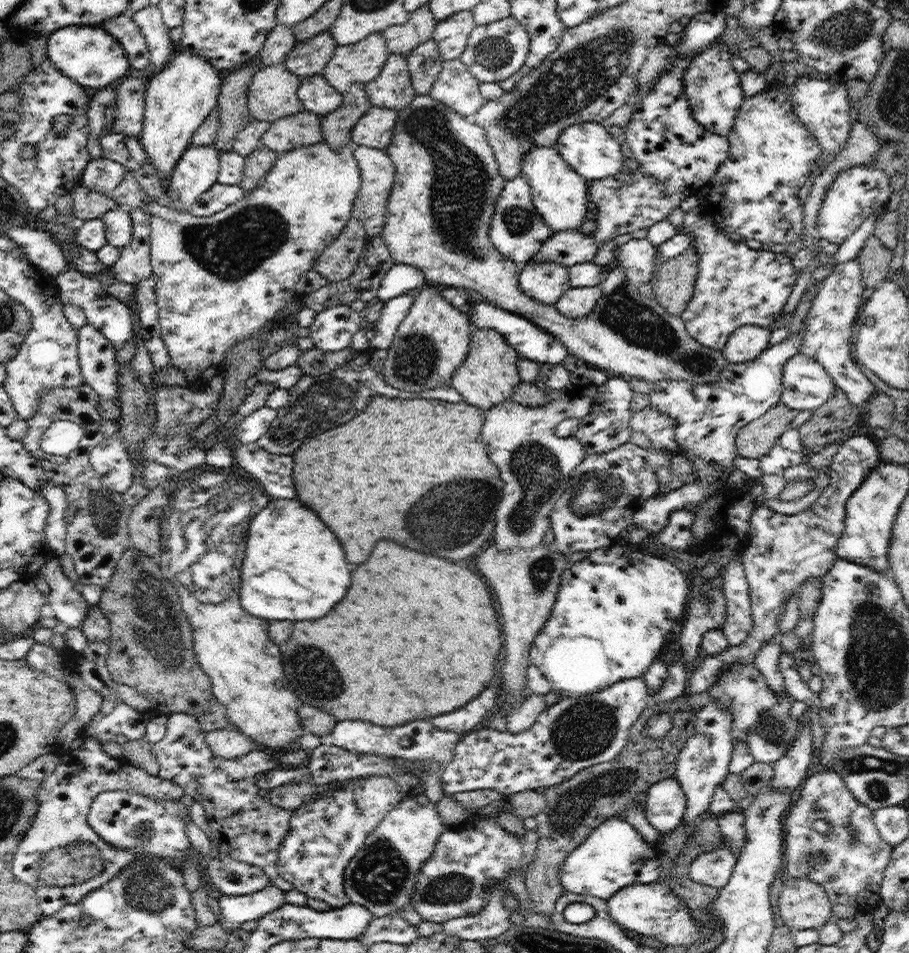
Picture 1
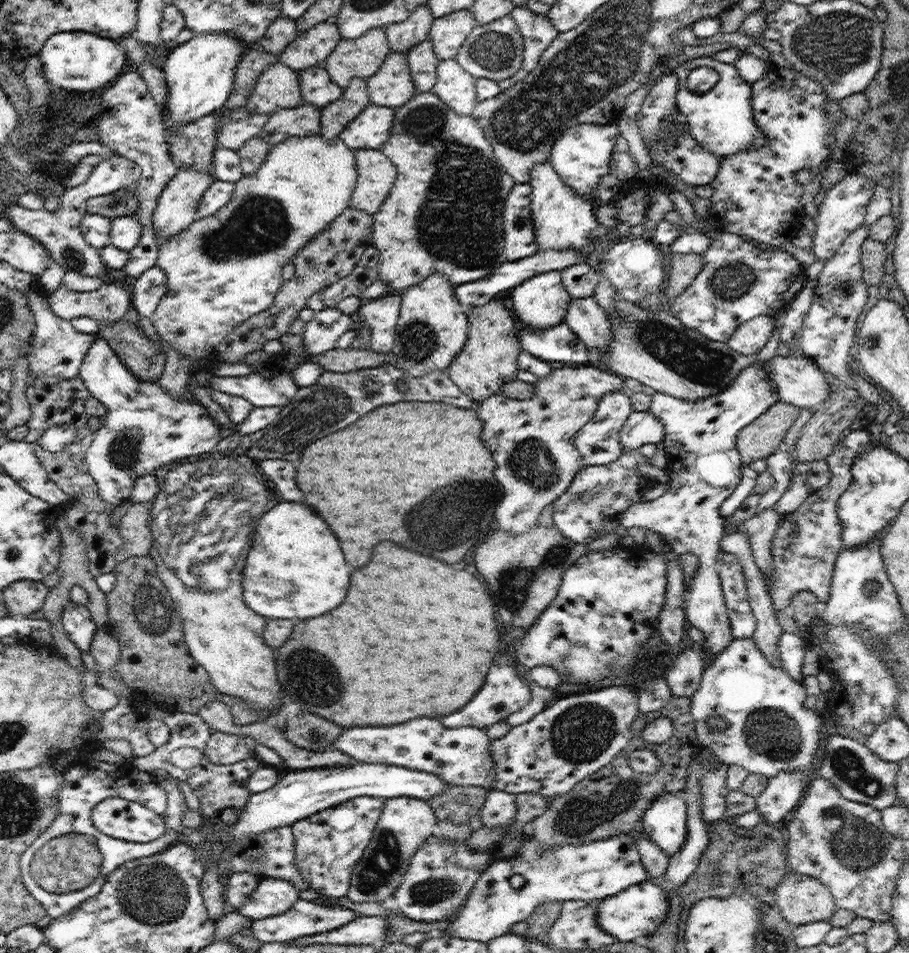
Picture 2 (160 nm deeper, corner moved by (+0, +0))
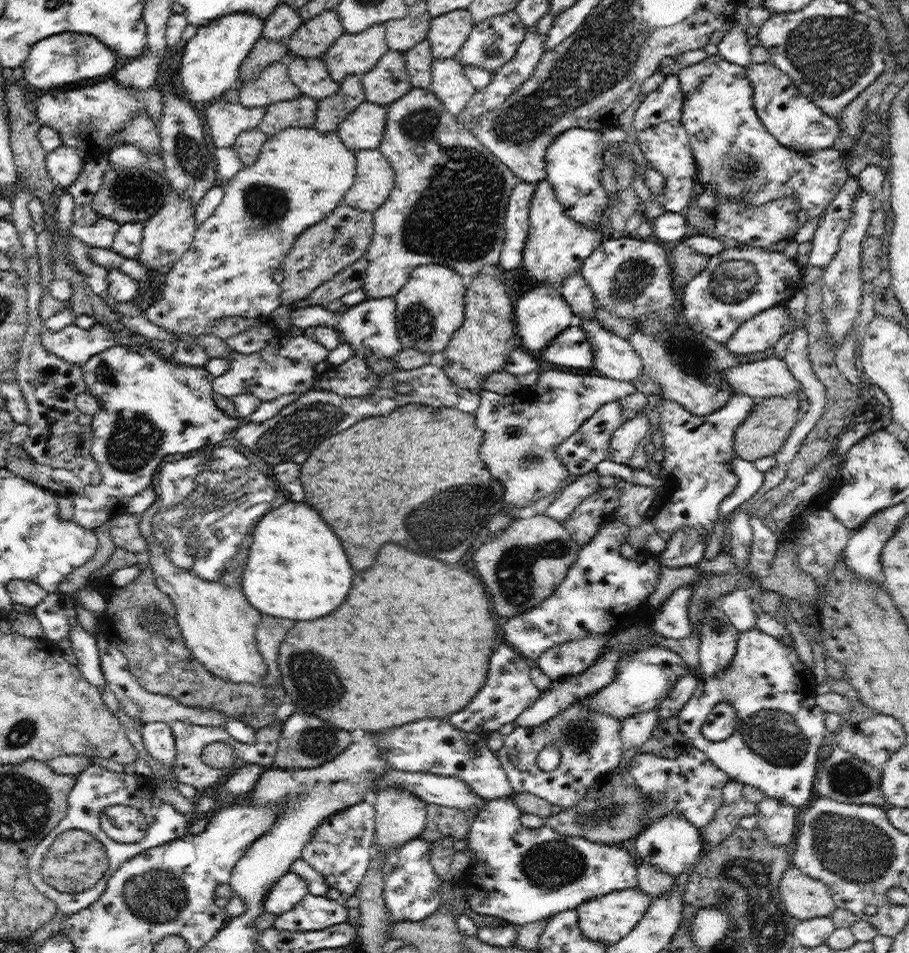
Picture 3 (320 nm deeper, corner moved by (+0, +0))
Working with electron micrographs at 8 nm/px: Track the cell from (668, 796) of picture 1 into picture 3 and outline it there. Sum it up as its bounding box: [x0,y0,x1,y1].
[634,812,702,877]

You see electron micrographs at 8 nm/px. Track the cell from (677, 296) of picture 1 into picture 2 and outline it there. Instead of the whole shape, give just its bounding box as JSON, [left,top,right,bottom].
[662,253,704,303]

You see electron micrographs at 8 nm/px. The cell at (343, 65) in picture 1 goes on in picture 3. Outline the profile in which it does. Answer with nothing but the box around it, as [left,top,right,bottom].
[322,23,389,83]

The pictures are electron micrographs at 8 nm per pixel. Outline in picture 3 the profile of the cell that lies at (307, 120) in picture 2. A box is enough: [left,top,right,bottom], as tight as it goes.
[257,94,317,137]

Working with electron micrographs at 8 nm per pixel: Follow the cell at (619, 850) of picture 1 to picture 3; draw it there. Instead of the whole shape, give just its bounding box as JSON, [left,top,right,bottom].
[457,796,639,927]

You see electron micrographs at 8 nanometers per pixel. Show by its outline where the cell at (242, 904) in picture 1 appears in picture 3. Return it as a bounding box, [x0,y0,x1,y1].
[265,872,308,915]

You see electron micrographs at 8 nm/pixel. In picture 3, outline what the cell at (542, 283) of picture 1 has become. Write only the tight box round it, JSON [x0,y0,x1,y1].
[513,285,576,358]

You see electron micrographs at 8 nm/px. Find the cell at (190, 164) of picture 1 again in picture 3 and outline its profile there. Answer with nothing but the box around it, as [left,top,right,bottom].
[137,193,197,271]

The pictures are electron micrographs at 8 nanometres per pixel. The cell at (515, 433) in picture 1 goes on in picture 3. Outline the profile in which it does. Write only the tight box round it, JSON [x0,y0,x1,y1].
[474,368,636,519]

